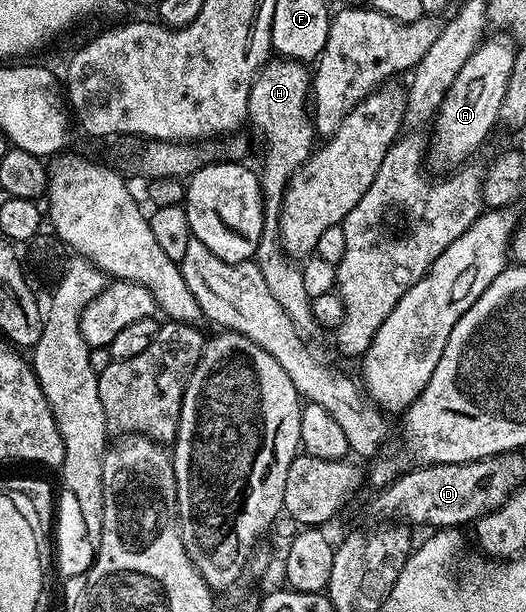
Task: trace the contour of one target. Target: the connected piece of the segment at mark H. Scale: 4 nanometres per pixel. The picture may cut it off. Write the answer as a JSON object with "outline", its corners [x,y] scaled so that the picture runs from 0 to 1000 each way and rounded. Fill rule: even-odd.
{"outline":[[[519,93],[481,129],[477,152],[470,158],[471,199],[496,219],[504,239],[504,268],[492,273],[496,314],[504,324],[504,377],[489,402],[485,428],[508,459],[508,472],[523,484],[523,492],[538,498],[538,511],[553,518],[570,547],[593,551],[606,541],[595,516],[595,492],[584,472],[576,472],[576,446],[570,435],[534,404],[527,361],[534,356],[534,328],[542,310],[557,294],[557,286],[586,263],[597,245],[599,209],[591,199],[591,181],[584,170],[591,162],[591,116],[578,101],[561,96]]]}

